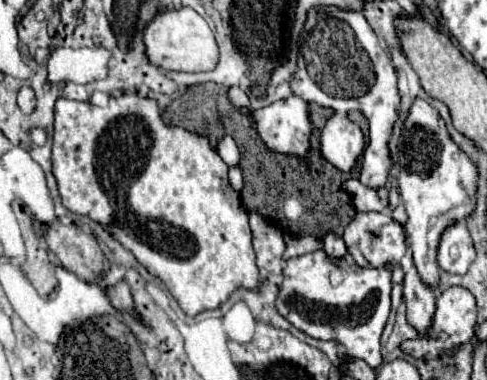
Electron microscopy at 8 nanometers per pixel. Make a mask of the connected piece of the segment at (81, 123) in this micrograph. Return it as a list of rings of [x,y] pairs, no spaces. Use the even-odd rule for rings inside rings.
[[[123,93],[121,97],[109,97],[109,103],[105,107],[95,107],[91,103],[83,101],[71,101],[71,99],[57,99],[55,103],[55,135],[53,135],[53,175],[59,185],[59,193],[63,199],[63,205],[77,213],[77,215],[87,215],[93,221],[107,225],[111,233],[137,257],[137,261],[147,267],[147,271],[155,277],[159,277],[169,293],[177,299],[179,307],[189,315],[197,315],[207,309],[217,309],[221,303],[225,303],[235,289],[259,289],[263,275],[259,273],[255,265],[255,251],[251,245],[251,229],[249,229],[249,215],[243,207],[239,193],[231,187],[227,179],[227,165],[219,157],[215,149],[211,149],[209,141],[201,135],[189,133],[181,127],[169,127],[161,121],[161,113],[157,107],[157,101],[153,99],[143,99],[135,93]]]

